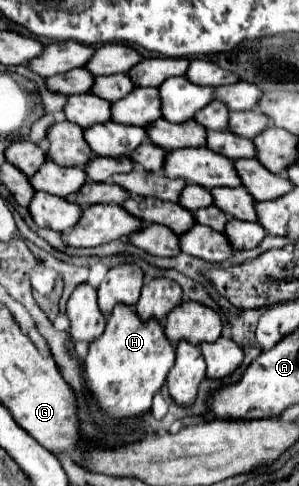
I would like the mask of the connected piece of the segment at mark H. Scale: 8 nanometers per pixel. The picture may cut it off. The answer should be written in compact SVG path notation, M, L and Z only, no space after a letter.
M116 304L108 318L106 330L90 344L84 360L88 388L96 396L100 408L110 416L138 416L150 410L152 398L166 382L168 370L174 366L176 350L166 338L156 318L142 320L128 304Z

